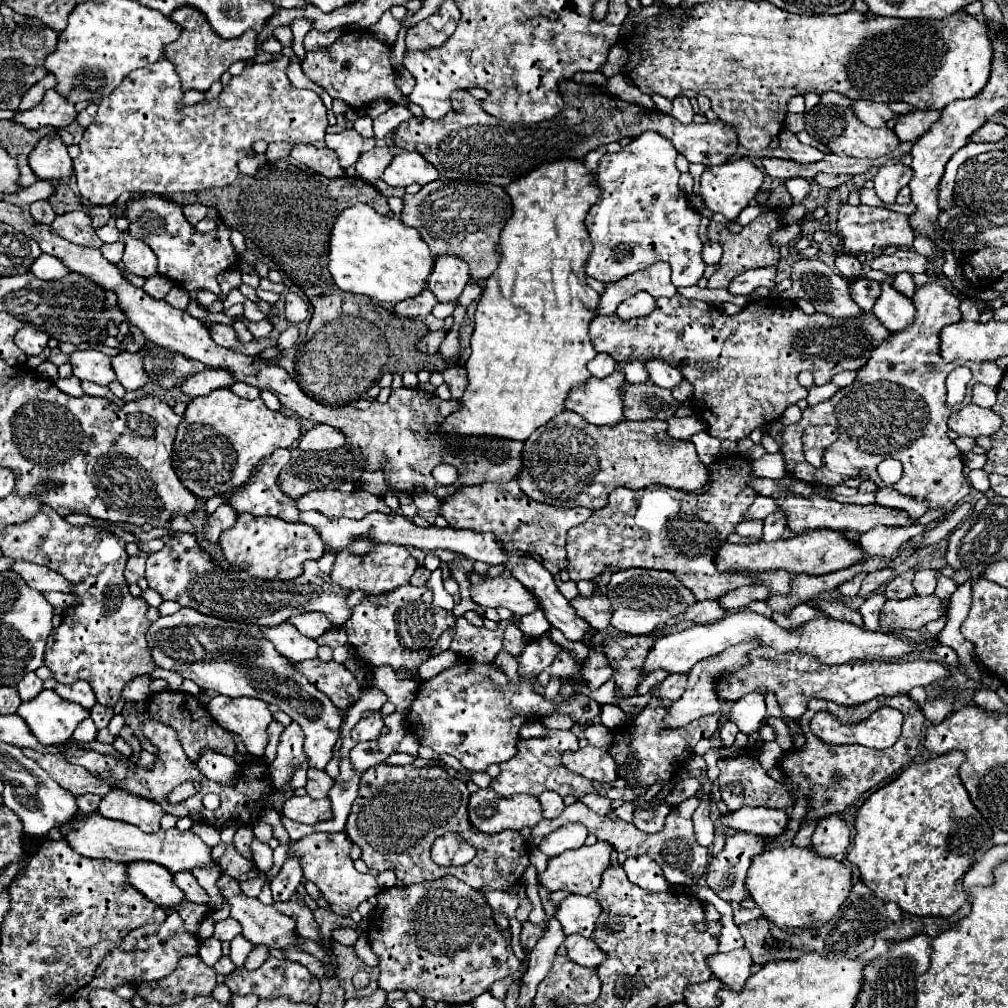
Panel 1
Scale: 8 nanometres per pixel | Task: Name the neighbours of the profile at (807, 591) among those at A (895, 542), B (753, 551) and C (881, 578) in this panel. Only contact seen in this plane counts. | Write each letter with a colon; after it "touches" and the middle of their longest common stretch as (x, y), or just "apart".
A: touches (880, 558)
B: touches (828, 573)
C: touches (879, 568)

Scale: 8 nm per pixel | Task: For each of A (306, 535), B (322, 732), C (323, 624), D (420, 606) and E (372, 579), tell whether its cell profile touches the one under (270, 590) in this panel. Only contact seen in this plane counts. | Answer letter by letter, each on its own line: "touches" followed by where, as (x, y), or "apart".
A: touches (275, 579)
B: touches (222, 617)
C: touches (314, 611)
D: touches (348, 617)
E: touches (337, 584)

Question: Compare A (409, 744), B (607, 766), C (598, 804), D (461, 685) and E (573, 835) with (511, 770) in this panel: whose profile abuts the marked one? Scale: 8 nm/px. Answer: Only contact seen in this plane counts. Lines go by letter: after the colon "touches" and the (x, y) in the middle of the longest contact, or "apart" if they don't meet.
A: apart
B: touches (569, 768)
C: touches (598, 794)
D: touches (515, 754)
E: apart

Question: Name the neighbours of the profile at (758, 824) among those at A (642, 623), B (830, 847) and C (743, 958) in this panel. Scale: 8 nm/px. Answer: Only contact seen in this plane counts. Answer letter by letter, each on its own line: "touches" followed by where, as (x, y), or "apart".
A: apart
B: apart
C: apart

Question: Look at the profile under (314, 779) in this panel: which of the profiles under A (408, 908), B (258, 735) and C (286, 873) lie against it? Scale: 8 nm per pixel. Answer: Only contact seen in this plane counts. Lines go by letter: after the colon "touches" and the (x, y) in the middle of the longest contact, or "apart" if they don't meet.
A: apart
B: apart
C: apart

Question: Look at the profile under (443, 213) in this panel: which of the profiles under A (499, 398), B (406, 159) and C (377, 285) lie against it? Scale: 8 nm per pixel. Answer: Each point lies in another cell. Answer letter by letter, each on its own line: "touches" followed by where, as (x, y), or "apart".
A: touches (500, 232)
B: touches (432, 181)
C: touches (419, 235)

